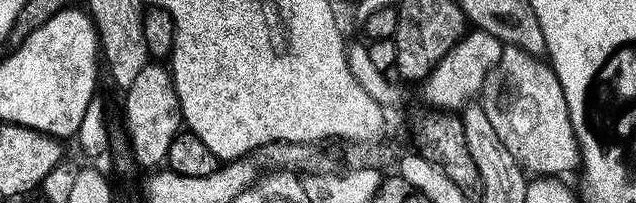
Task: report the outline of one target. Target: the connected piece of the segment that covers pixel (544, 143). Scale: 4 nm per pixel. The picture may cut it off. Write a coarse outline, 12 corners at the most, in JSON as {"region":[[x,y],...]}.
{"region":[[505,48],[482,104],[521,169],[579,166],[551,64]]}

